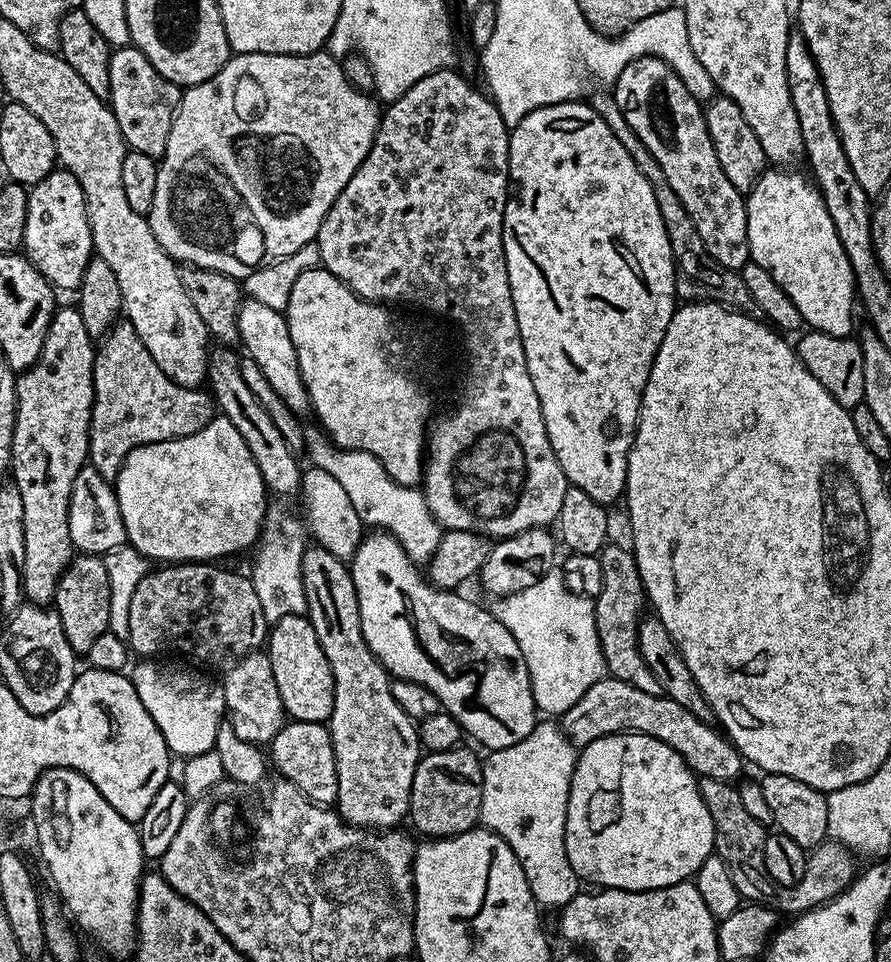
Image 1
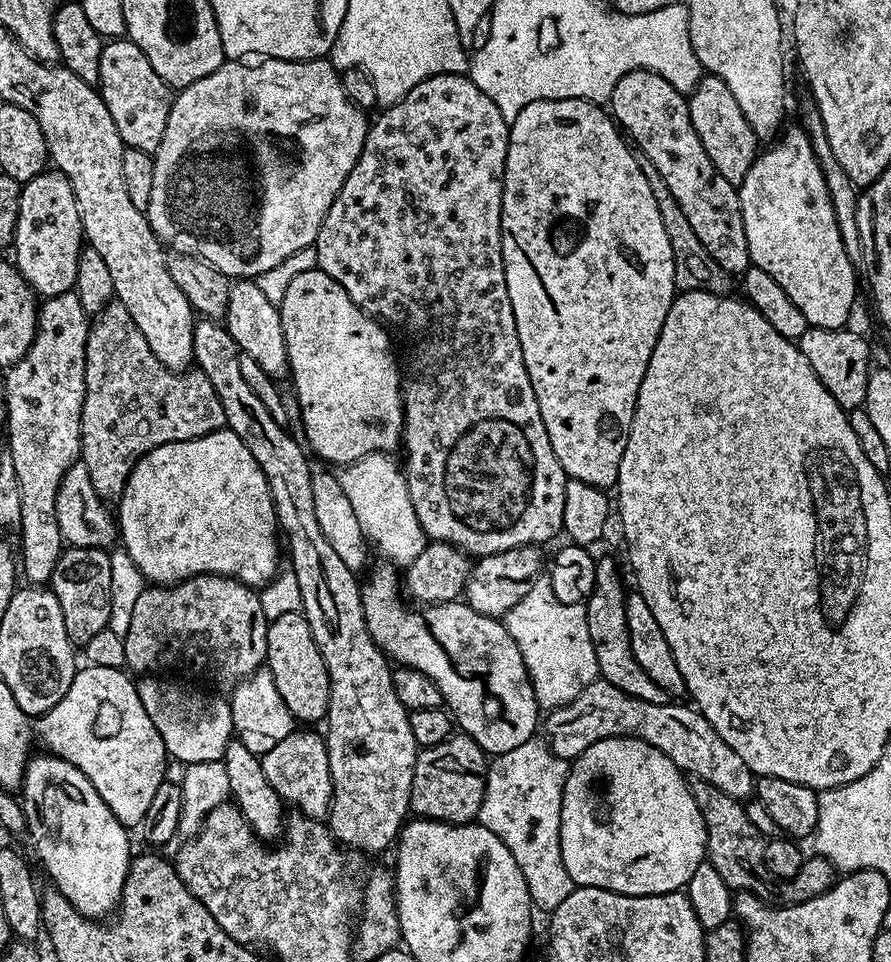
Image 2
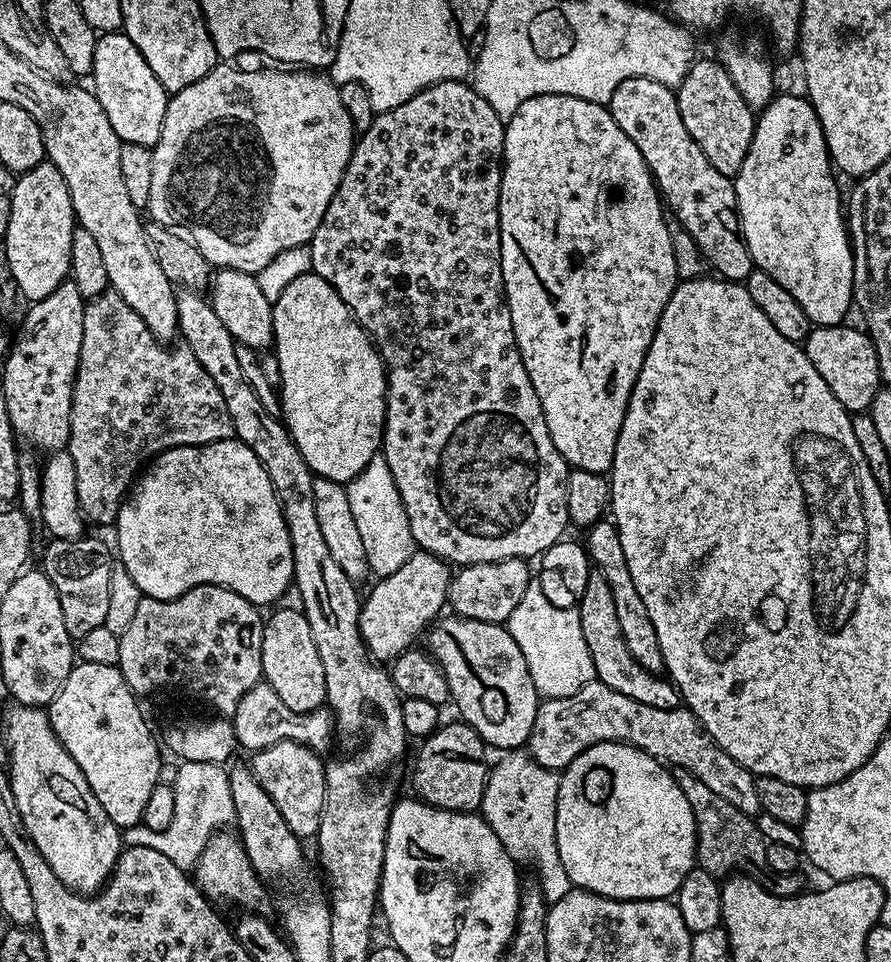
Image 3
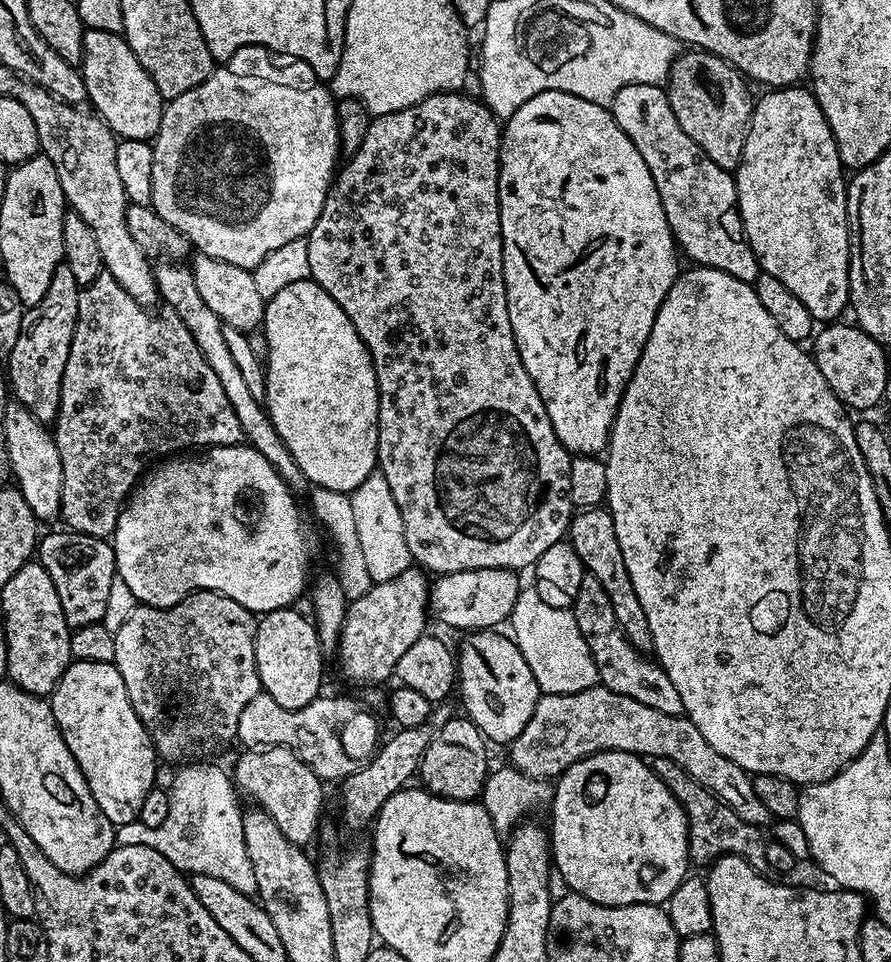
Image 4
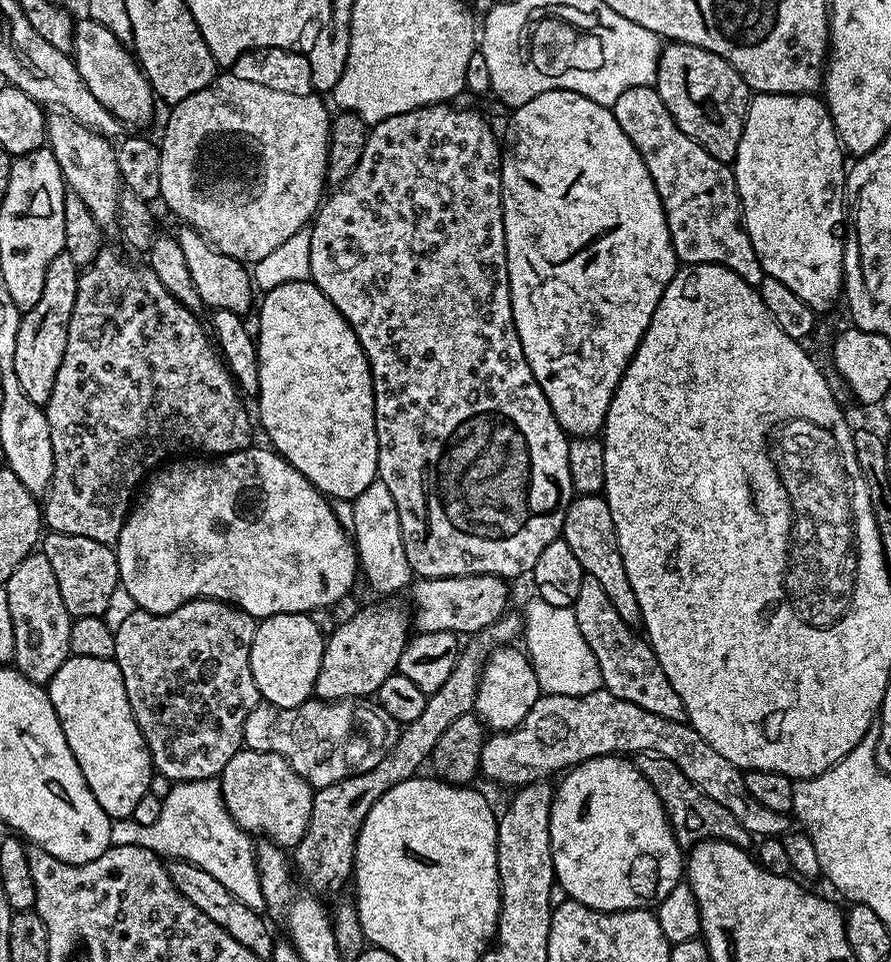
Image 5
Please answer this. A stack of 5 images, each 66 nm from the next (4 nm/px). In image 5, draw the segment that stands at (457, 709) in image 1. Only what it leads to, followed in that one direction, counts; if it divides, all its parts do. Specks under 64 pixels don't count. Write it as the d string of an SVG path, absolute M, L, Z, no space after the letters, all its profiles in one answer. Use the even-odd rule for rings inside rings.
M497 647L488 653L484 669L480 671L474 712L489 729L496 732L506 732L510 728L518 727L526 718L526 714L530 714L530 706L534 706L534 702L542 695L540 683L532 669L532 661L517 648Z

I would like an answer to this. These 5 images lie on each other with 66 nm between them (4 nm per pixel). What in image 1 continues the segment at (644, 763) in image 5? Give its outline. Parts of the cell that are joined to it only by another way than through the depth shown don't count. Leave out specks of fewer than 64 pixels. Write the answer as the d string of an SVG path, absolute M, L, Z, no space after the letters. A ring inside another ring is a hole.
M705 776L699 777L698 783L702 802L706 802L710 818L714 818L715 855L720 856L722 862L726 862L726 870L730 870L730 878L733 879L734 886L738 886L738 894L745 901L767 904L781 913L799 914L830 902L835 896L841 896L856 879L858 867L856 868L857 861L853 853L838 843L825 842L807 853L808 865L802 882L794 886L776 884L766 870L764 836L760 834L752 836L754 825L750 813L742 806L739 787L726 780Z

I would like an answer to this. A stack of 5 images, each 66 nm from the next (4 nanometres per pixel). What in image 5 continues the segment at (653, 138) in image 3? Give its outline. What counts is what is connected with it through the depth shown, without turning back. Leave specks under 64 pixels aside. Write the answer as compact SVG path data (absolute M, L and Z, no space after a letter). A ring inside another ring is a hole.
M655 87L631 88L618 94L618 102L611 106L612 112L618 118L618 126L626 130L626 138L634 142L638 154L646 162L646 170L650 170L650 178L660 195L660 201L666 214L666 222L670 230L672 245L676 251L677 261L689 264L721 264L729 268L742 282L759 286L764 281L765 274L758 262L758 254L750 242L748 233L744 230L744 221L740 210L740 195L736 192L736 173L729 165L714 158L694 138L690 138L674 122L670 110L656 93Z

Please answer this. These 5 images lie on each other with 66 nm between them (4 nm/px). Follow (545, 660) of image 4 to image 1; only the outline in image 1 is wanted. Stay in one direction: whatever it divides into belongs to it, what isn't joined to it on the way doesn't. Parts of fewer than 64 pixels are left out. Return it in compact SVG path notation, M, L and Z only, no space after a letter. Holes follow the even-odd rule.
M559 571L546 573L534 586L526 586L521 592L511 592L509 596L501 596L495 601L494 611L498 622L514 634L514 642L518 642L518 650L522 650L522 658L526 658L526 670L530 674L532 693L537 709L544 712L545 717L560 718L594 682L605 679L606 669L602 658L602 646L598 642L598 626L596 625L596 606L591 596L579 596L571 592L564 584L564 577Z

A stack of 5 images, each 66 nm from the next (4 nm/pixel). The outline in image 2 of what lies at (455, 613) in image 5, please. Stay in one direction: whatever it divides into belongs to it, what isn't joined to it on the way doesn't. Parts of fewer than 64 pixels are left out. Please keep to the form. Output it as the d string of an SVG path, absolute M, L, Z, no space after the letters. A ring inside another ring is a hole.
M527 544L514 550L506 550L498 554L481 556L472 565L472 572L468 575L468 582L464 586L463 599L478 614L503 618L526 594L530 594L532 581L537 579L545 571L546 556L539 547Z

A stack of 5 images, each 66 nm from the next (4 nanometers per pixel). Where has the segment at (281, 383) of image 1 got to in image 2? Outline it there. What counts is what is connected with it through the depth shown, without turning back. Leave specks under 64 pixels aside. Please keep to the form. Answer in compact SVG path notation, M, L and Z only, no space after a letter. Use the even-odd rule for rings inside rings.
M240 278L229 287L228 309L223 318L230 338L245 352L254 358L261 370L272 380L280 382L289 375L288 355L286 354L286 338L282 334L282 318L280 309L266 299L266 294L258 290L255 279Z

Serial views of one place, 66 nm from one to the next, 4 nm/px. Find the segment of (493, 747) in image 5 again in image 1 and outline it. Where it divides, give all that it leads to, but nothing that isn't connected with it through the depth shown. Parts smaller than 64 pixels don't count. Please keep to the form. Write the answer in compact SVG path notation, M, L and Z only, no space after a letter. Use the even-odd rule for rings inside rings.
M605 678L594 682L570 710L566 710L562 717L562 727L568 739L577 746L594 742L603 736L615 732L641 732L650 734L666 746L678 750L678 754L688 763L688 767L696 773L697 777L718 778L729 782L741 779L740 764L742 757L739 748L717 730L707 720L694 718L690 710L682 710L678 702L669 700L661 694L646 694L646 690L638 690L638 686L630 686L630 682L622 682Z

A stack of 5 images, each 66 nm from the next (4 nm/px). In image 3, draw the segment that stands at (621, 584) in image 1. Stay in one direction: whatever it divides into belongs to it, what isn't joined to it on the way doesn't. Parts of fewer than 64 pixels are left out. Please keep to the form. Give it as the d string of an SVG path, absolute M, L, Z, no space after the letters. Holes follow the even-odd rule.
M589 571L586 590L580 599L578 611L582 622L582 638L586 638L586 646L594 662L596 679L600 683L610 686L610 690L618 690L618 694L626 694L626 698L634 698L634 702L658 706L658 710L681 707L682 701L675 684L661 678L655 672L647 672L645 668L638 666L638 662L634 662L634 654L630 654L626 638L622 638L618 614L614 611L614 594L600 572Z

